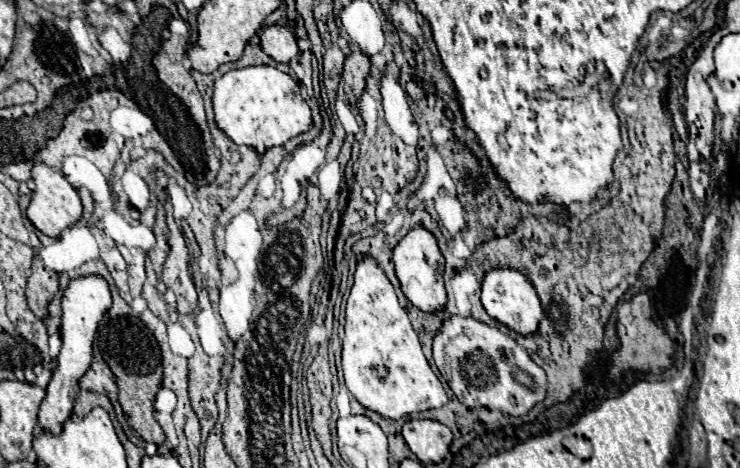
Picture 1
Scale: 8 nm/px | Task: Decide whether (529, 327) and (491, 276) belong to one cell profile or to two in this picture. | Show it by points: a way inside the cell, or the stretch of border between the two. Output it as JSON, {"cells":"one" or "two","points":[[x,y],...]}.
{"cells":"one","points":[[527,320],[508,282]]}

